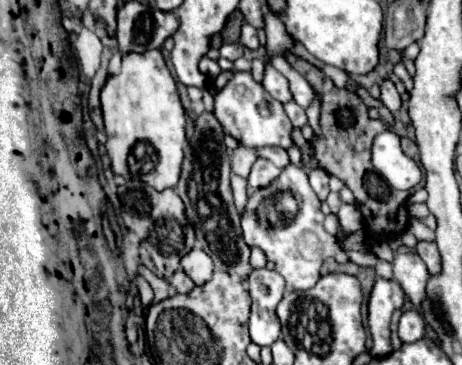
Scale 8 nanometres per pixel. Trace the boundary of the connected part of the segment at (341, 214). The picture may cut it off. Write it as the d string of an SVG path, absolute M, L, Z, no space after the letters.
M342 204L342 208L338 210L338 228L348 236L354 234L356 230L360 230L362 224L362 214L360 210L356 210L356 206L352 204Z

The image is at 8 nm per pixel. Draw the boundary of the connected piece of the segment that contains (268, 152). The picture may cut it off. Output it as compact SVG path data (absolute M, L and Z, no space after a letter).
M264 146L264 148L256 148L258 156L274 162L278 168L284 168L290 160L288 160L288 154L284 148L278 148L278 146Z

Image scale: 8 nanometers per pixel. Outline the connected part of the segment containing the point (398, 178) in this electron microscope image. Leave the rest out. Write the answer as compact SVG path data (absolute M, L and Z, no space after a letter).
M384 130L374 138L372 164L396 190L410 190L422 180L418 164L402 152L400 136L392 130Z

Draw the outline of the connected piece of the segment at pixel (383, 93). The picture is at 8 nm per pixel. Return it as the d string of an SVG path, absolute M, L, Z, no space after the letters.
M384 80L380 82L380 100L384 102L384 106L388 110L398 110L402 106L402 100L400 100L400 94L396 92L396 86L392 80Z

